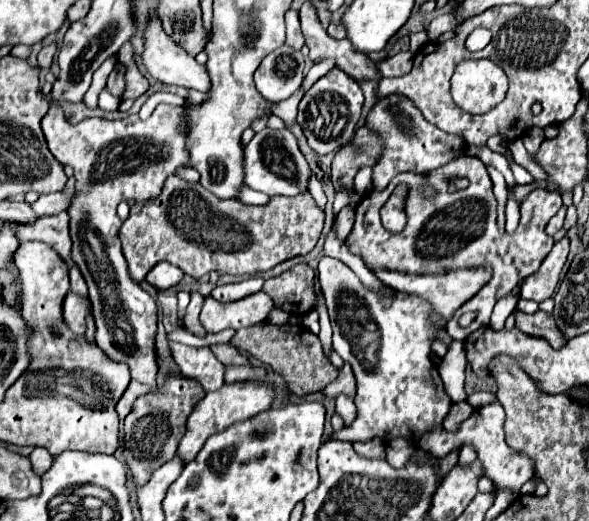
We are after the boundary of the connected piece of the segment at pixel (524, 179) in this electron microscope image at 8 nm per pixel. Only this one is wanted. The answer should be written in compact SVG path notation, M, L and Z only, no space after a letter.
M506 151L506 161L508 161L508 165L510 165L510 169L512 169L512 173L514 173L514 179L516 179L516 183L520 183L520 185L524 185L524 183L534 183L534 179L532 179L532 175L524 169L524 167L520 167L514 159L512 159L512 153L510 151Z

